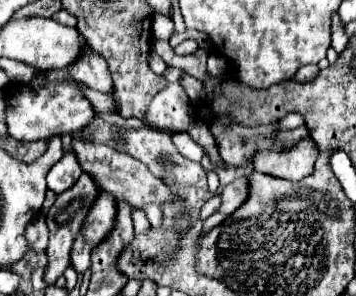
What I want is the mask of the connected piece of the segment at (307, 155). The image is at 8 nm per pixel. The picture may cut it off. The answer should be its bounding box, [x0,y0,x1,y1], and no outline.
[252,137,318,181]

